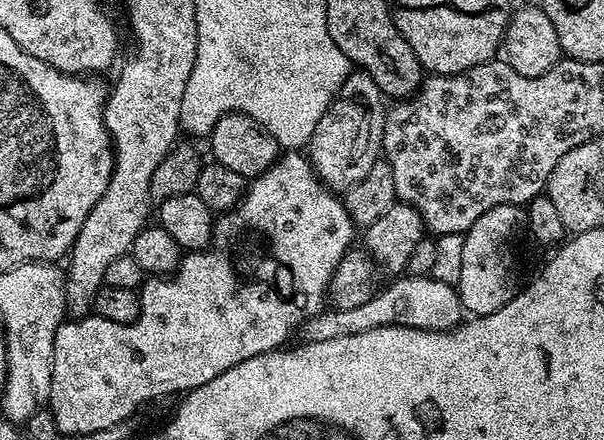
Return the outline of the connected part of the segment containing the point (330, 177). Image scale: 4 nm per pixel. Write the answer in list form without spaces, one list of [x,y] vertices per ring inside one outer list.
[[[350,72],[327,113],[315,125],[315,132],[307,144],[307,158],[313,164],[315,174],[330,191],[344,193],[359,185],[359,181],[367,177],[371,165],[382,158],[381,141],[387,114],[387,105],[383,102],[385,96],[369,74]]]

